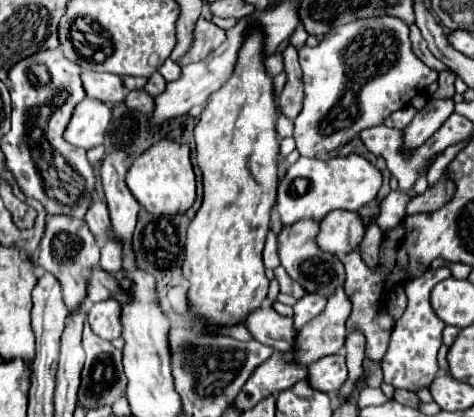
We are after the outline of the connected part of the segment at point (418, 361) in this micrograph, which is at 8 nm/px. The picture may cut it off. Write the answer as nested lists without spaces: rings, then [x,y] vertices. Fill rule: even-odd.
[[[441,267],[441,269],[427,269],[421,277],[413,279],[407,287],[407,311],[403,313],[403,317],[395,323],[393,333],[391,333],[391,343],[389,349],[385,353],[385,357],[381,359],[381,367],[383,367],[383,381],[391,383],[395,389],[409,389],[415,391],[419,387],[429,387],[435,373],[437,373],[437,351],[441,347],[441,331],[445,327],[445,323],[433,313],[431,303],[429,303],[429,293],[433,289],[433,285],[437,285],[439,281],[451,277],[451,271]]]

